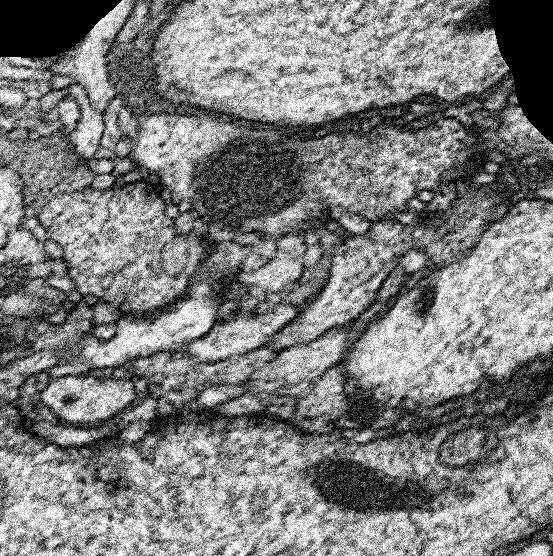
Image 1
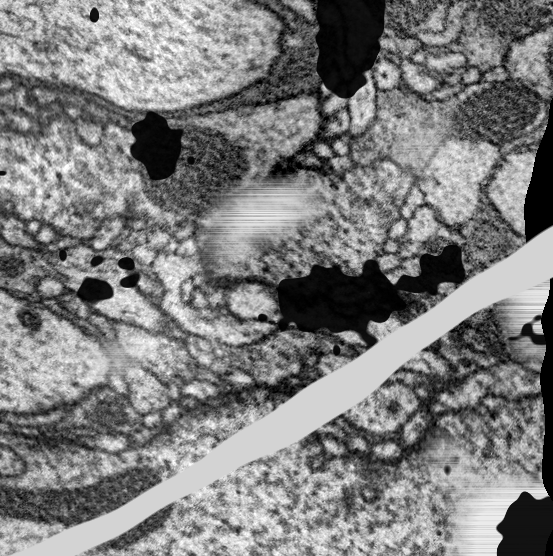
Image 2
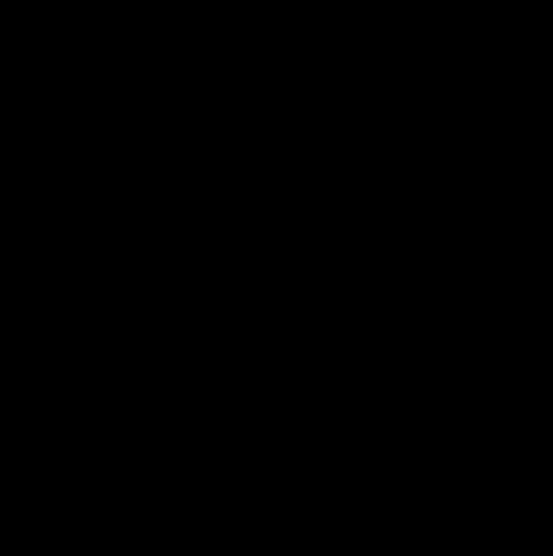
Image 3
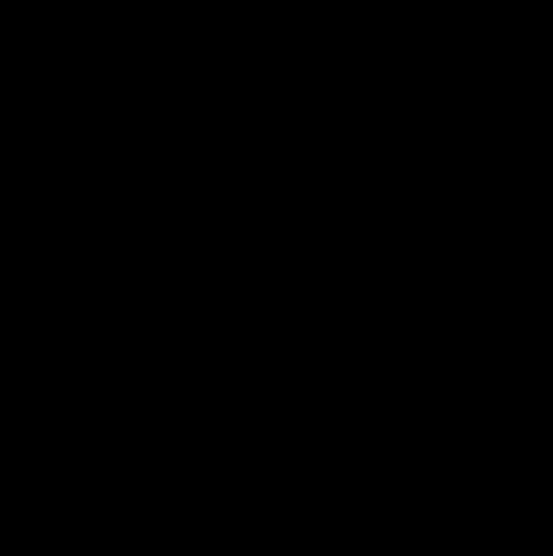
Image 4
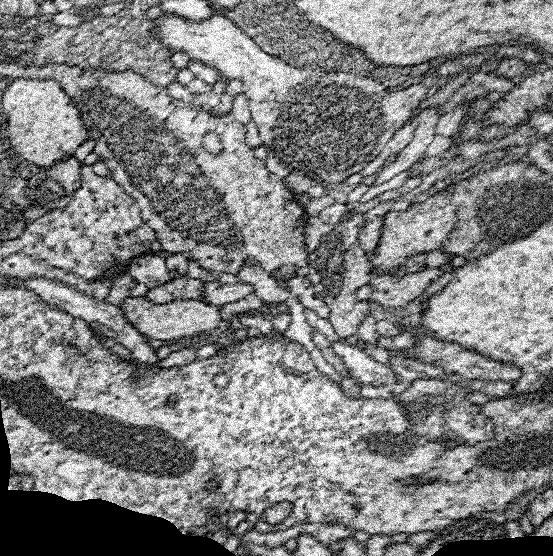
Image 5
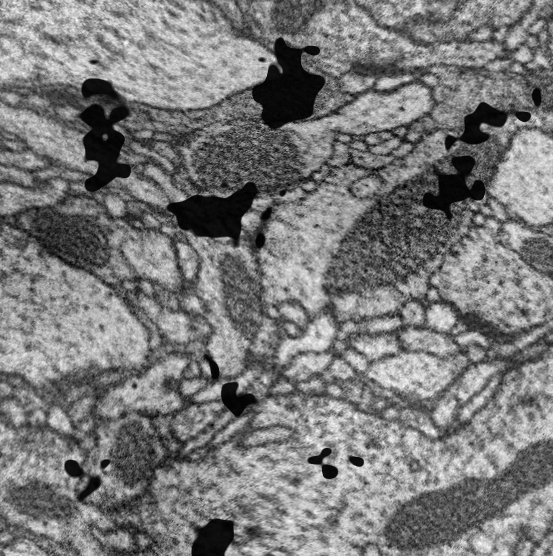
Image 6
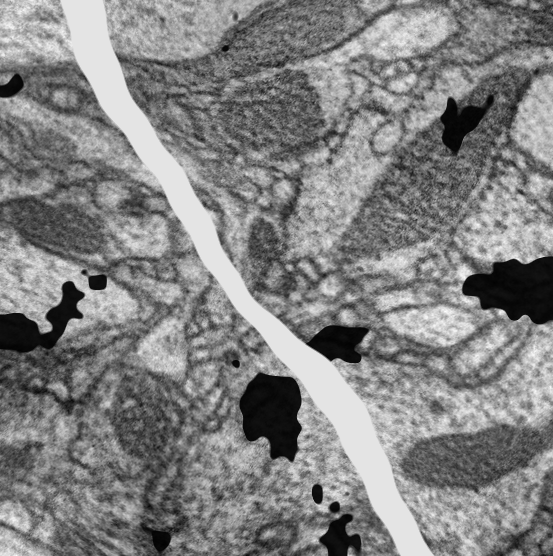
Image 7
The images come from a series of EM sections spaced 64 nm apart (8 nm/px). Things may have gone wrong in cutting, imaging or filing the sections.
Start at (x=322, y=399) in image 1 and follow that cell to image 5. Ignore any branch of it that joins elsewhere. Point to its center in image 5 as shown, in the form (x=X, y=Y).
(x=336, y=265)

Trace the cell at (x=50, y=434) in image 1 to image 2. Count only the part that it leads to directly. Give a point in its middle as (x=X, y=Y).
(x=390, y=451)

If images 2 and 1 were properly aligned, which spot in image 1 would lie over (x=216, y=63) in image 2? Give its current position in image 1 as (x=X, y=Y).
(x=223, y=65)

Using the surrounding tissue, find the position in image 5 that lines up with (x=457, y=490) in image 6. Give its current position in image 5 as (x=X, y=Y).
(x=113, y=420)

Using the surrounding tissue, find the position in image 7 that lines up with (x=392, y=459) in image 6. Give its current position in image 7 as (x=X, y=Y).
(x=408, y=400)

